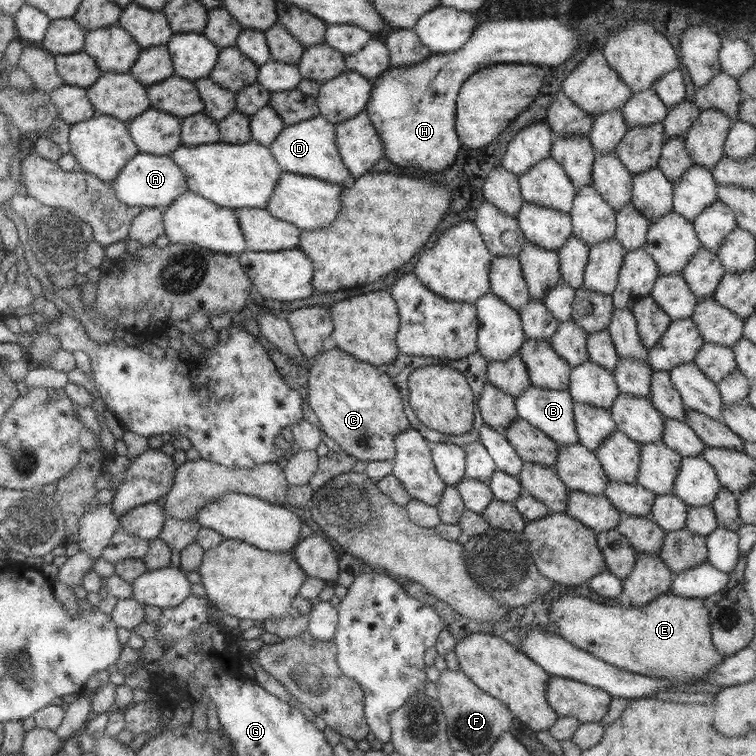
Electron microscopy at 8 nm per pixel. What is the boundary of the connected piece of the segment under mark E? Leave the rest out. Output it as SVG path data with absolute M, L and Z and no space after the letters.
M670 592L635 607L627 603L606 605L572 593L554 600L548 616L550 628L568 642L634 674L692 684L724 660L712 642L711 620L701 598L684 598Z

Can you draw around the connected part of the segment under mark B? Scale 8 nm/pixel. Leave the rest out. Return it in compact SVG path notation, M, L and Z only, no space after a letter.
M530 386L515 398L517 416L540 429L560 445L578 444L574 399L569 390Z

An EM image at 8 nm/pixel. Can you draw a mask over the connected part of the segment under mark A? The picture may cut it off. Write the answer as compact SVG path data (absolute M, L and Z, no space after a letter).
M139 152L134 155L111 182L120 202L128 206L165 209L174 199L188 191L184 170L169 155L152 155Z

